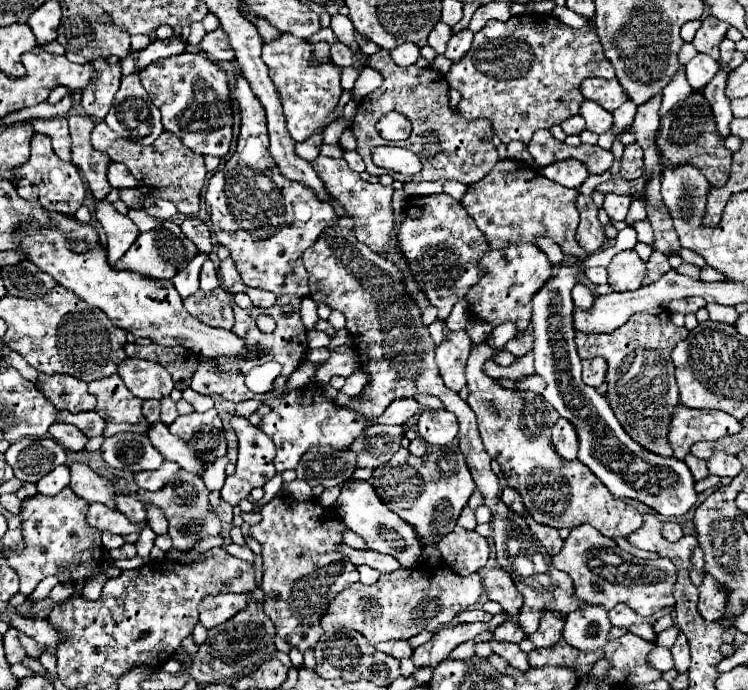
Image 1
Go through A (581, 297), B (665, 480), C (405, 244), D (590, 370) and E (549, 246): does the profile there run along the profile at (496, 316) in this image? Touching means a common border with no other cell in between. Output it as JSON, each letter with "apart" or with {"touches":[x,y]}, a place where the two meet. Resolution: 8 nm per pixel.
{"A":"apart","B":{"touches":[532,298]},"C":{"touches":[480,269]},"D":"apart","E":{"touches":[544,252]}}

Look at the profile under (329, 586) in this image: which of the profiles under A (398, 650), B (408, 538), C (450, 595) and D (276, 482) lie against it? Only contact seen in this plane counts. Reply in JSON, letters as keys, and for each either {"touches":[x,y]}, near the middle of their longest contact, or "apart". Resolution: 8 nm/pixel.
{"A":"apart","B":{"touches":[338,517]},"C":{"touches":[330,602]},"D":{"touches":[269,501]}}

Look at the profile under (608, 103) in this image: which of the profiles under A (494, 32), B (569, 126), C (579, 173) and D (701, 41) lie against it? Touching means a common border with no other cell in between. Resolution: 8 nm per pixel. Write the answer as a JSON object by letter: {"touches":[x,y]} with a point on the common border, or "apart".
{"A":{"touches":[591,77]},"B":"apart","C":"apart","D":"apart"}

